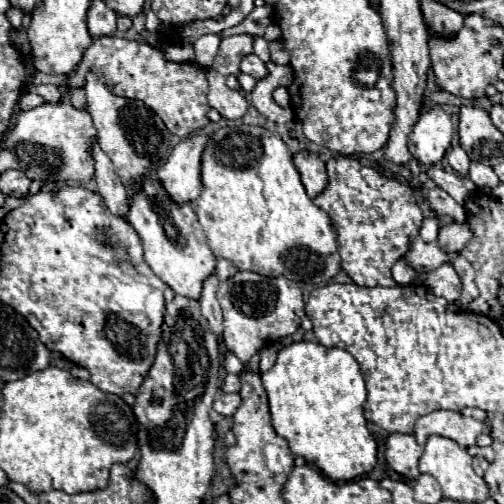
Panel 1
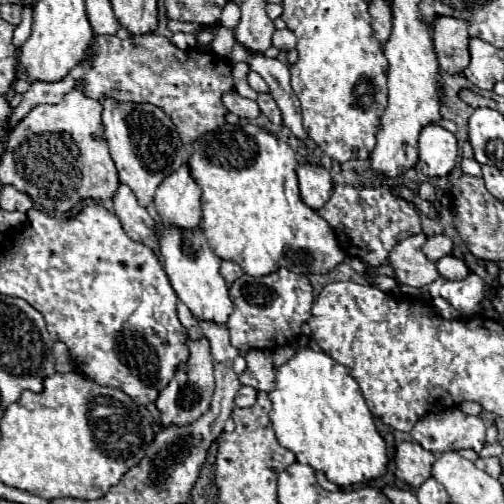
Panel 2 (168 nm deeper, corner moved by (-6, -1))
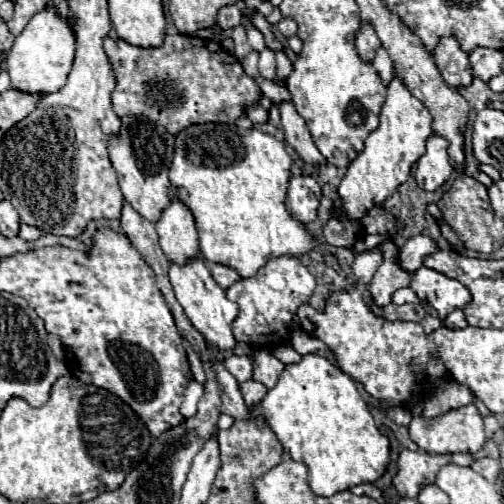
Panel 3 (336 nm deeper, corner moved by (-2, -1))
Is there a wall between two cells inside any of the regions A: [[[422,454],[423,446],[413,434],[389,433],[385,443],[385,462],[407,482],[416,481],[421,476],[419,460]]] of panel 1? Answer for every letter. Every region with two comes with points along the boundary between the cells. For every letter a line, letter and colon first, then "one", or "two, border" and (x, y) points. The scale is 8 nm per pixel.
A: one

